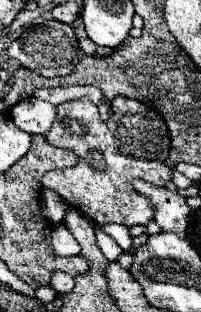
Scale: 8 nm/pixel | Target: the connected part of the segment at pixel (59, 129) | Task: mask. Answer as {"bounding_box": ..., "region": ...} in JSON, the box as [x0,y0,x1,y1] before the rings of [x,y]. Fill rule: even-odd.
{"bounding_box":[41,97,171,227],"region":[[[115,97],[111,115],[103,121],[93,103],[87,99],[73,99],[59,105],[57,119],[43,137],[55,147],[71,149],[79,157],[75,167],[45,173],[41,179],[43,187],[65,197],[71,207],[97,225],[119,223],[133,227],[147,225],[153,219],[151,205],[147,205],[147,197],[135,193],[133,179],[143,179],[157,187],[171,181],[171,169],[165,163],[169,135],[165,137],[165,121],[159,113],[139,101]]]}

